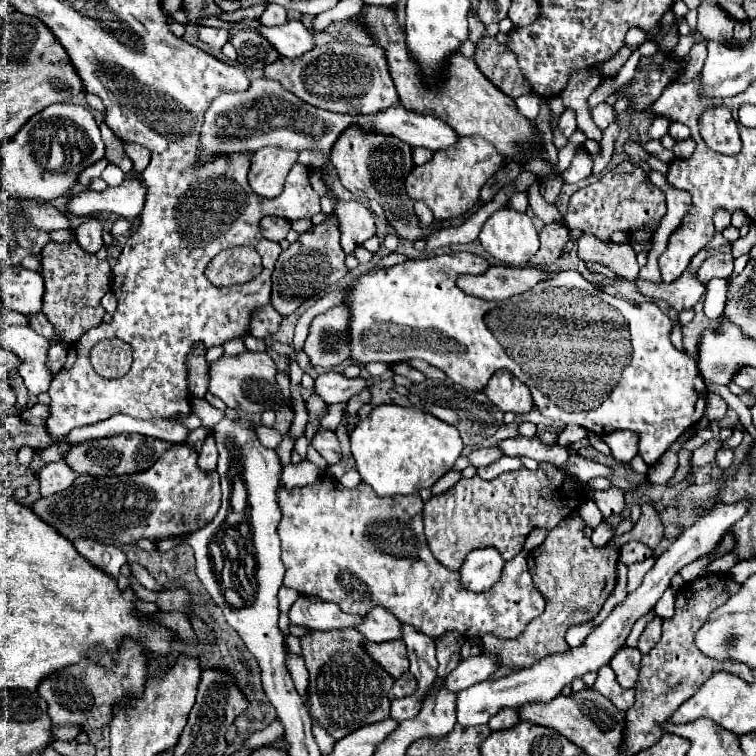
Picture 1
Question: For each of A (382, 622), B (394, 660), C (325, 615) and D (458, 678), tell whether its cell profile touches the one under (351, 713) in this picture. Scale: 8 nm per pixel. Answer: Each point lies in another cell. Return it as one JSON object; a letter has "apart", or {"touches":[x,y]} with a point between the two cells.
{"A":{"touches":[359,632]},"B":{"touches":[376,661]},"C":{"touches":[332,629]},"D":"apart"}

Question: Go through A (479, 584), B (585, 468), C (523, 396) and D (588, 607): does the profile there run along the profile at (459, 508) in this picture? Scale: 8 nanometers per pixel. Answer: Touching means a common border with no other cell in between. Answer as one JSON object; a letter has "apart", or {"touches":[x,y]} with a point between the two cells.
{"A":{"touches":[481,548]},"B":{"touches":[570,474]},"C":"apart","D":{"touches":[563,520]}}

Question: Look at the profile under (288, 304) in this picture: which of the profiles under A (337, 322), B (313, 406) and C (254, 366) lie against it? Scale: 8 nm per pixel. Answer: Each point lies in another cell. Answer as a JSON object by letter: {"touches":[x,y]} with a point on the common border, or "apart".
{"A":"apart","B":"apart","C":"apart"}

